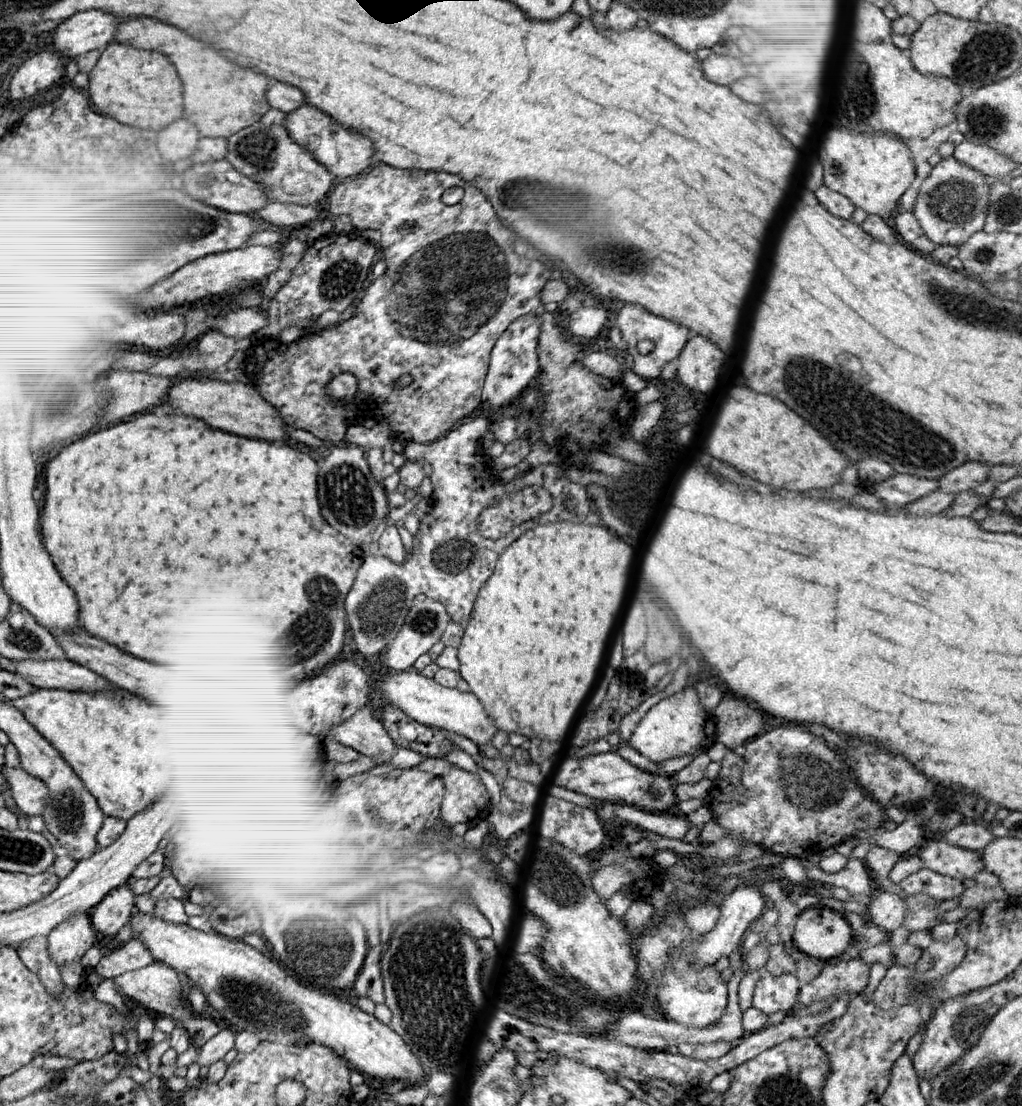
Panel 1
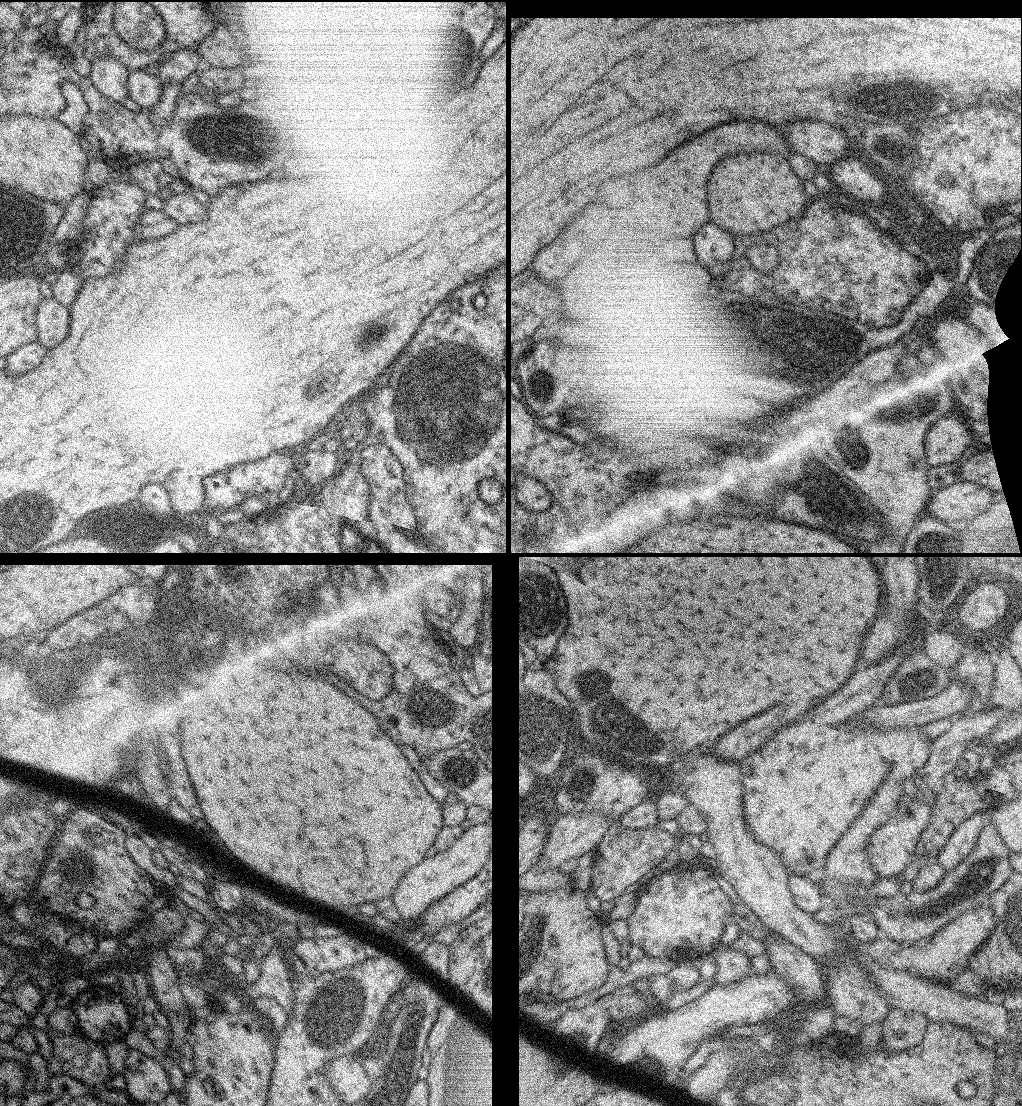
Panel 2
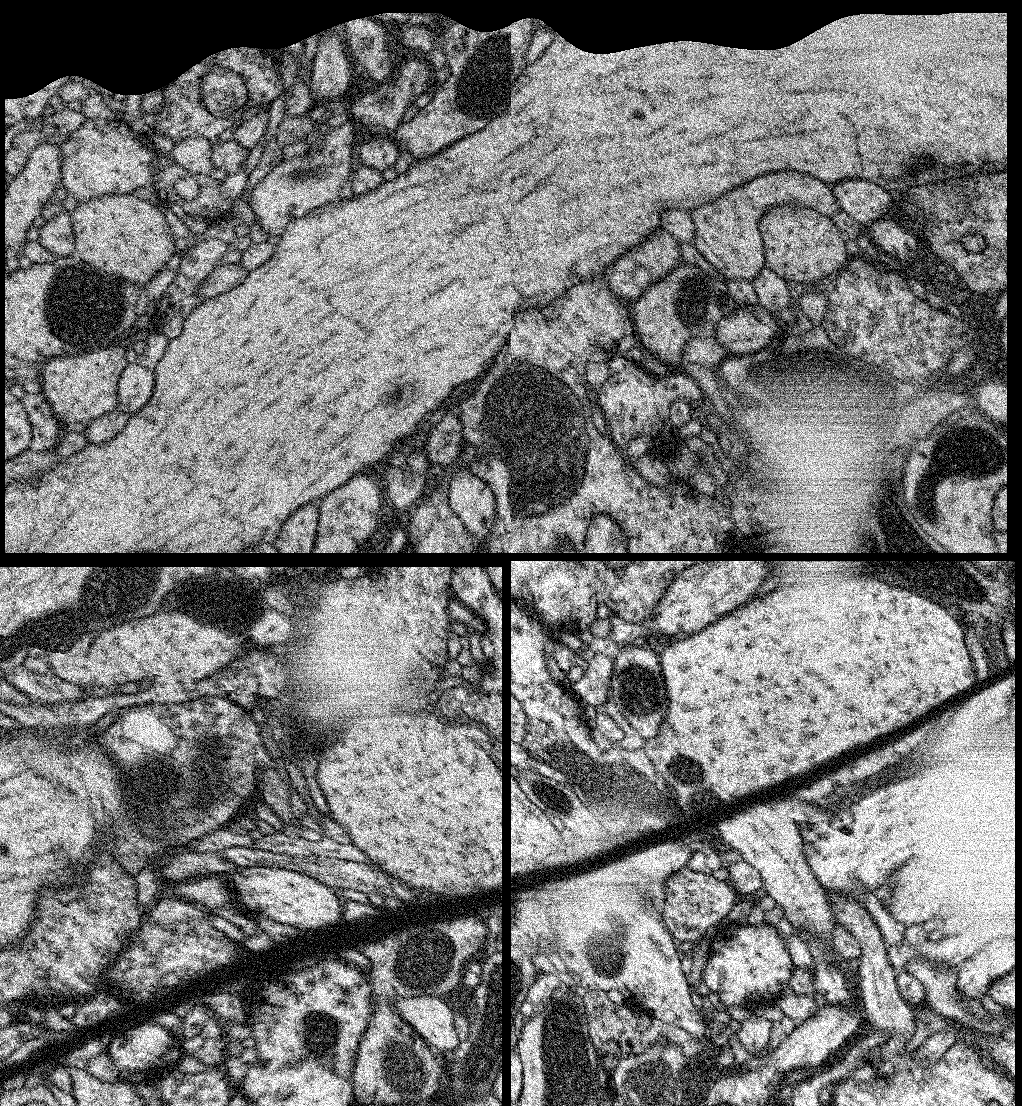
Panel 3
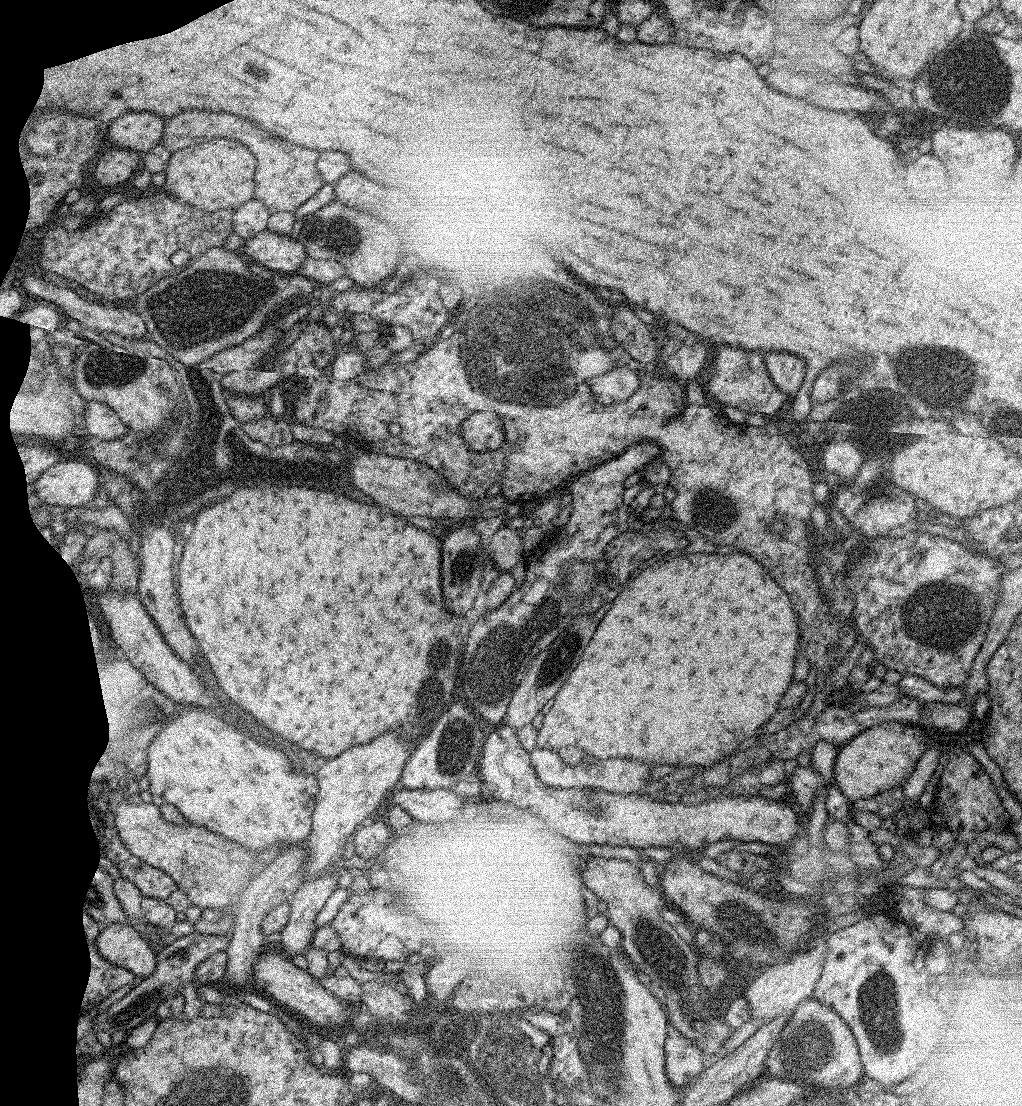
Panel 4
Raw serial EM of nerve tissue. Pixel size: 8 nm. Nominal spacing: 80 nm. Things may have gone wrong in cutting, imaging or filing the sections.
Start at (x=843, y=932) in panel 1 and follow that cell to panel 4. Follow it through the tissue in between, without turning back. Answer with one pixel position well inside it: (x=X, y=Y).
(x=1003, y=941)

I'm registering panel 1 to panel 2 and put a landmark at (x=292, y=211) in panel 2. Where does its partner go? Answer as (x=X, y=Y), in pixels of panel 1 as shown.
(x=627, y=56)

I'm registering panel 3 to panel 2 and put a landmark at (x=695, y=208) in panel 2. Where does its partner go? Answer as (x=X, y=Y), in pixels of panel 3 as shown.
(x=750, y=252)

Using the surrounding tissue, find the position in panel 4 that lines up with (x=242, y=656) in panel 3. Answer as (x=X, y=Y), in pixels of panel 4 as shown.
(x=870, y=480)

